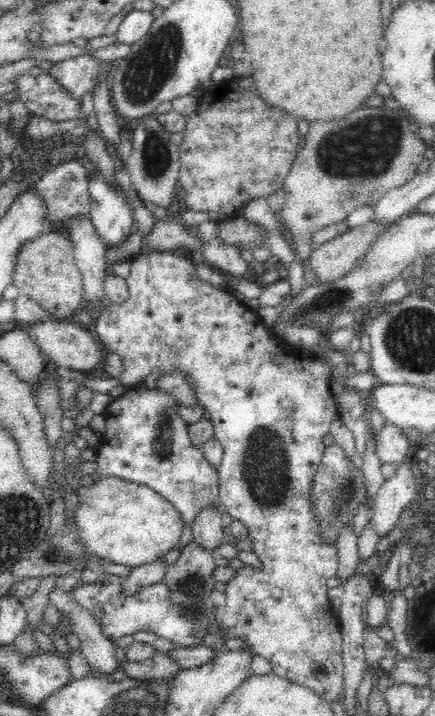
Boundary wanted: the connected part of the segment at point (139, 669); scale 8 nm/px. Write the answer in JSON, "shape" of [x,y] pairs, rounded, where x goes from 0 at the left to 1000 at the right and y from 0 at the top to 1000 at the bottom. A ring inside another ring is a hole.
{"shape":[[[356,911],[345,919],[326,925],[308,925],[294,919],[271,925],[269,933],[294,946],[313,950],[372,948],[395,951],[418,936],[382,912]]]}

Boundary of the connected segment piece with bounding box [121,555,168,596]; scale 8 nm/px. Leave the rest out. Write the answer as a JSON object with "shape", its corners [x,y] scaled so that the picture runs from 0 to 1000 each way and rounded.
{"shape":[[[377,775],[363,782],[345,784],[299,796],[299,802],[283,807],[278,828],[285,832],[313,830],[322,821],[359,816],[379,807],[386,791],[377,786]]]}

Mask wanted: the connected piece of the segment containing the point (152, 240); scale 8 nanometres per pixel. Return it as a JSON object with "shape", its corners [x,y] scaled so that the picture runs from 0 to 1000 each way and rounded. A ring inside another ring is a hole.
{"shape":[[[363,306],[347,323],[329,330],[326,351],[336,346],[354,349],[386,351],[395,346],[421,344],[437,349],[457,351],[462,341],[457,339],[457,327],[437,325],[425,314],[405,307],[377,309]]]}

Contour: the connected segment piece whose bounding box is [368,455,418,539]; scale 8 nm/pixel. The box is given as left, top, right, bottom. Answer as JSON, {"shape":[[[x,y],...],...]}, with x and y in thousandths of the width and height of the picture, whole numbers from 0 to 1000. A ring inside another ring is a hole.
{"shape":[[[945,635],[913,648],[915,654],[906,665],[885,670],[867,686],[857,711],[846,711],[853,732],[871,747],[871,753],[908,737],[924,715],[956,694],[961,675],[947,656],[949,647],[952,638]]]}

